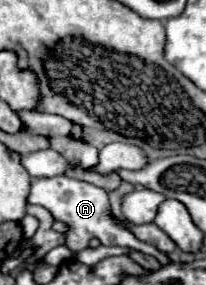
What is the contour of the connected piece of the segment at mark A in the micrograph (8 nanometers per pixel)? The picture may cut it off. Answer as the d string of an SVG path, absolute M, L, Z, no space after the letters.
M53 176L53 178L33 178L31 180L31 194L29 194L29 204L41 204L47 210L51 210L51 214L55 216L55 220L61 220L69 226L67 232L67 242L65 246L77 254L79 250L89 246L91 238L99 238L101 244L105 246L131 246L143 254L155 256L159 260L159 264L167 266L171 264L171 258L167 254L163 254L161 250L157 250L155 246L143 244L139 240L135 240L135 236L131 232L127 232L125 228L119 228L111 216L107 216L107 212L111 212L109 208L109 200L107 200L107 192L103 188L97 188L93 184L75 180L75 178L67 178L67 176Z

